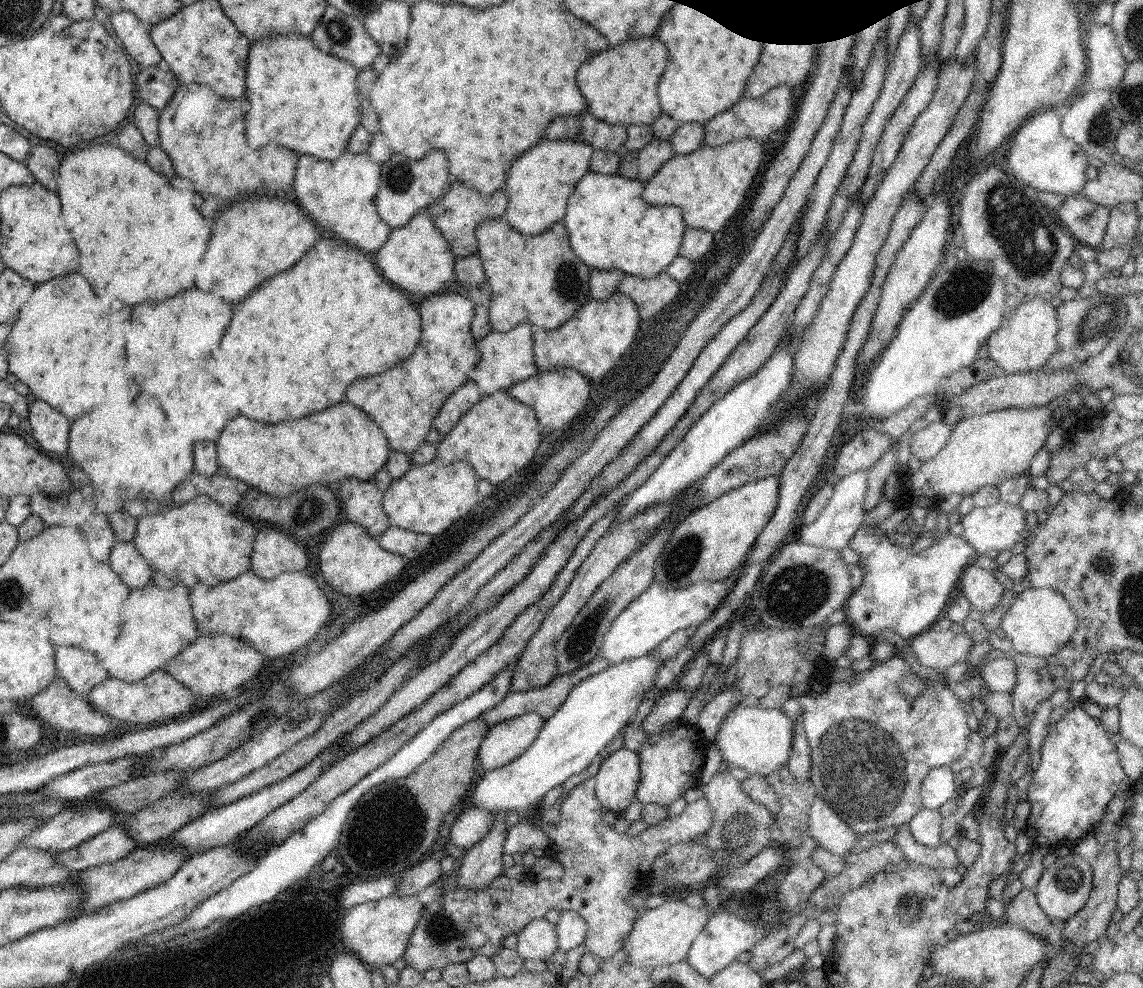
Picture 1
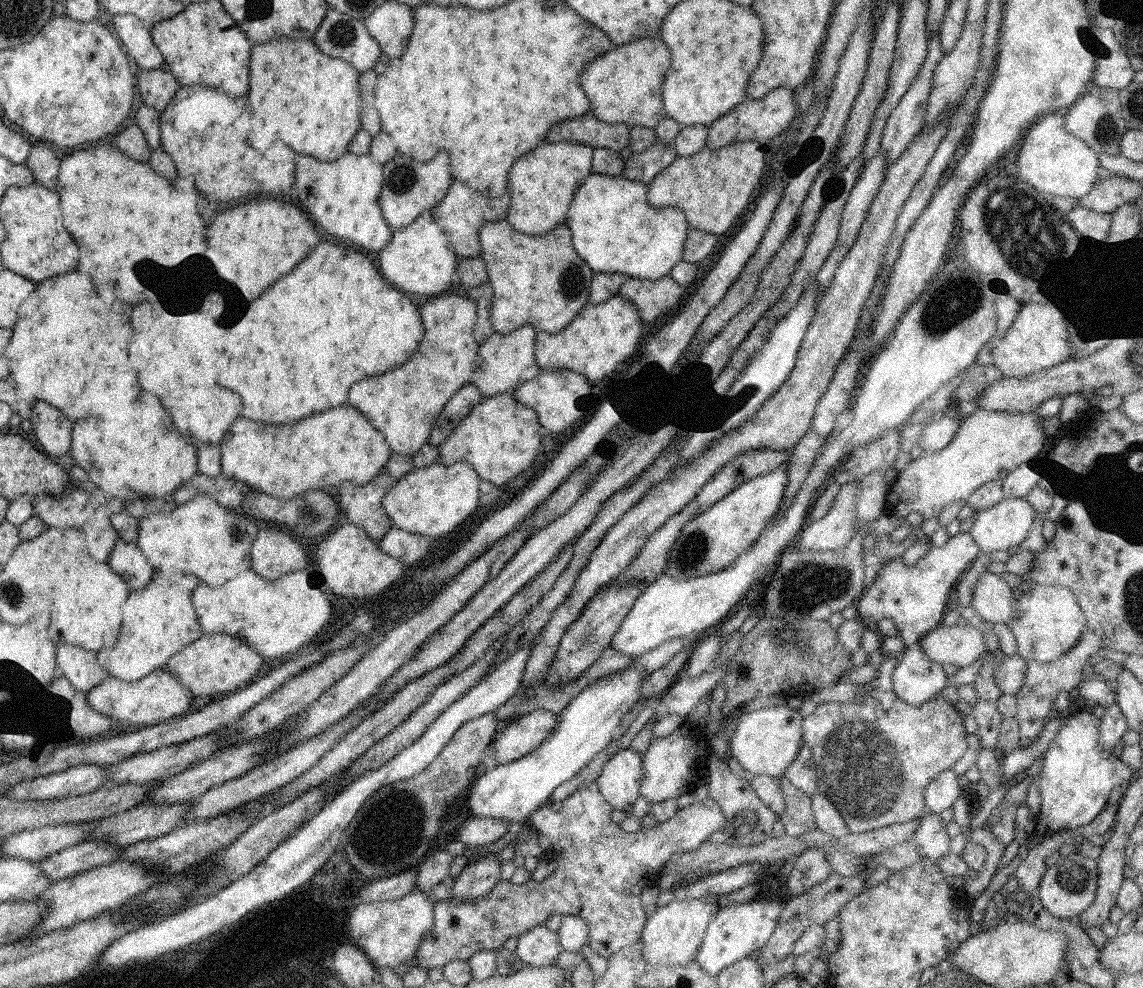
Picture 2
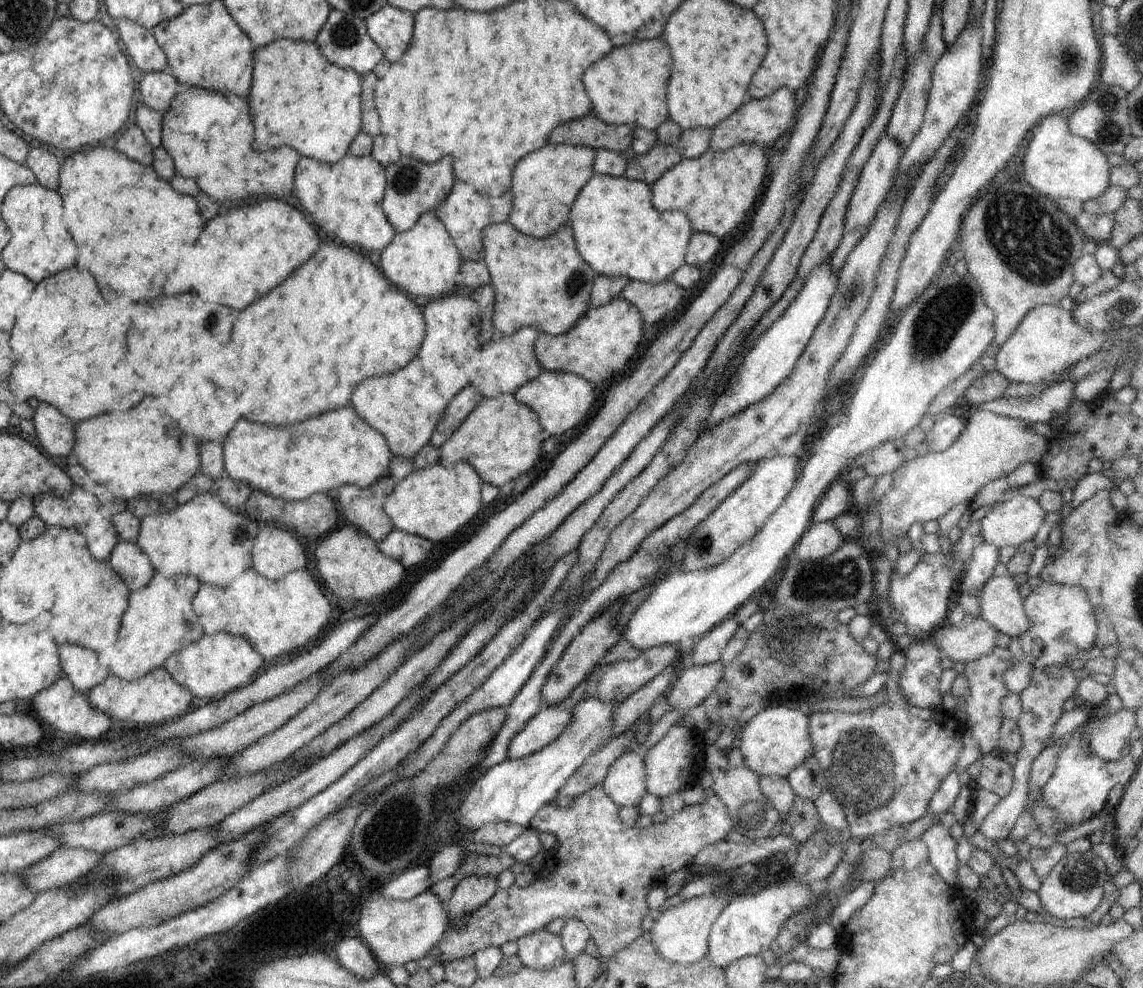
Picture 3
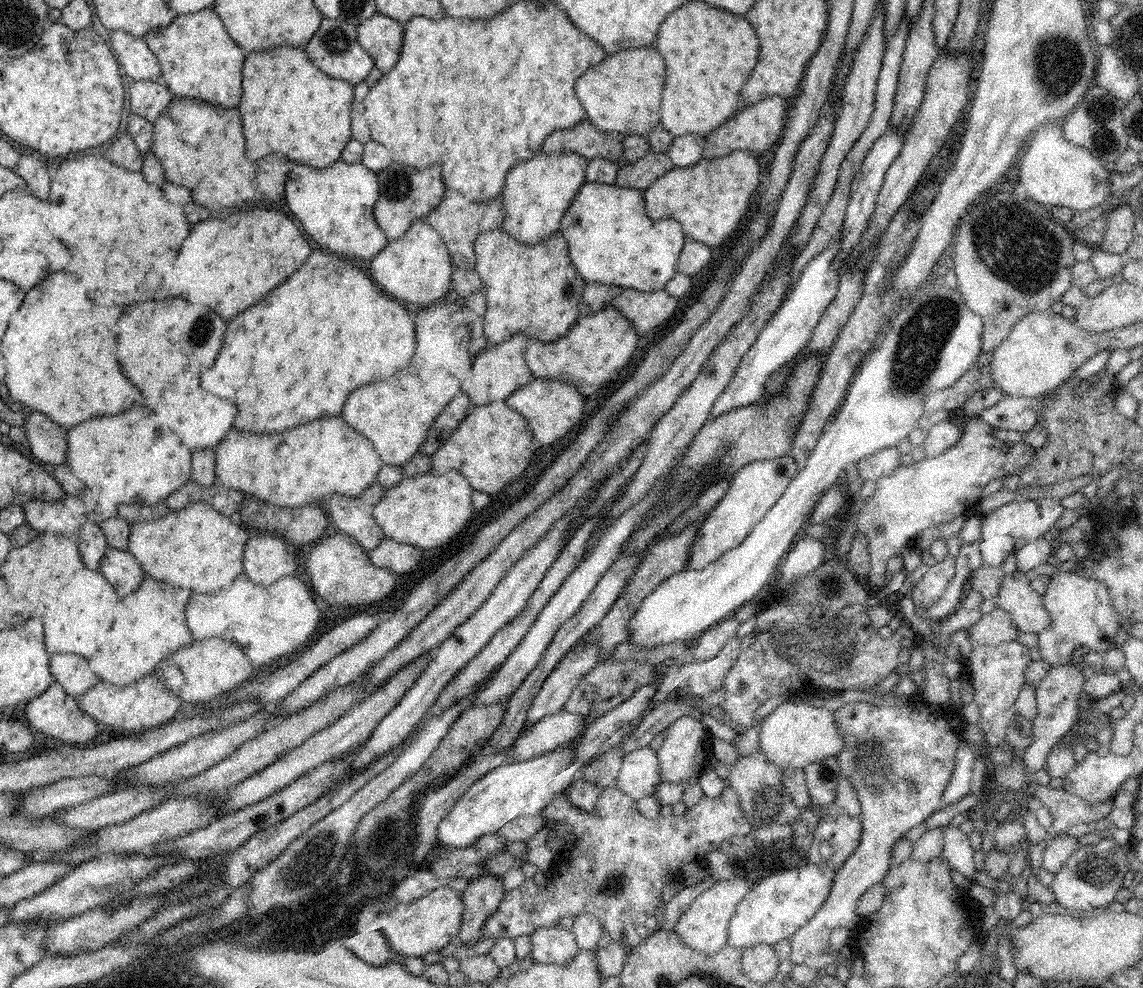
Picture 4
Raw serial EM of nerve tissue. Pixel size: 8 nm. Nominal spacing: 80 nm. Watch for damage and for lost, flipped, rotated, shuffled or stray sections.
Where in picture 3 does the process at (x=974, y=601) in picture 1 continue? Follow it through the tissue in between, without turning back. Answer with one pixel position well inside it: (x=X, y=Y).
(x=1001, y=602)

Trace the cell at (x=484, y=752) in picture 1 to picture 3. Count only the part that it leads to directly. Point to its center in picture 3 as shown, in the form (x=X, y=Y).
(x=548, y=724)

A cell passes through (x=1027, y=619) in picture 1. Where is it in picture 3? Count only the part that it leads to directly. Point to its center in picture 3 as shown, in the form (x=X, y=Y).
(x=1063, y=627)

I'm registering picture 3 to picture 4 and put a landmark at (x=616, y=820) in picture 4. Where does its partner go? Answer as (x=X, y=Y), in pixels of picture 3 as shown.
(x=605, y=827)

